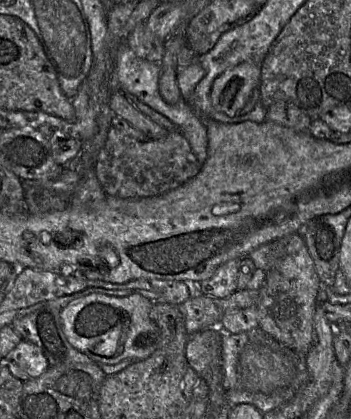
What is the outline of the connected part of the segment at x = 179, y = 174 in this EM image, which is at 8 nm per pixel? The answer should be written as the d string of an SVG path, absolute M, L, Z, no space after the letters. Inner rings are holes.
M111 125L107 142L96 162L96 175L107 195L150 197L163 194L193 178L202 164L179 130L168 131L157 139L137 140Z

